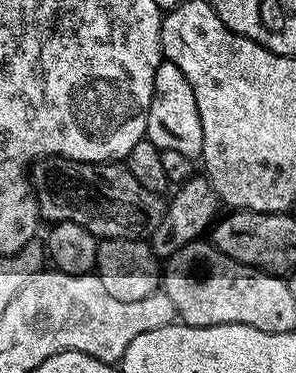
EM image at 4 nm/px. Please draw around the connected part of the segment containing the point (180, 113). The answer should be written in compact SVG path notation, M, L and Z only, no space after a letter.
M163 61L154 73L154 91L150 97L148 120L146 121L146 138L157 150L180 152L192 160L201 159L204 132L200 124L200 112L196 108L196 96L188 76L176 68L176 64Z

